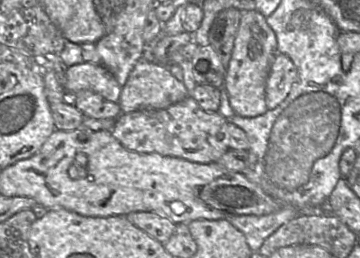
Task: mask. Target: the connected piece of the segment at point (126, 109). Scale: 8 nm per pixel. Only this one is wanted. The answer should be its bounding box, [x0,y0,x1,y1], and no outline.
[118,58,188,114]

